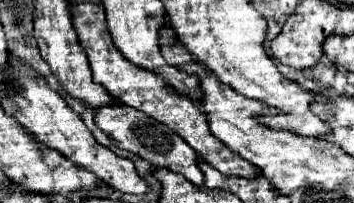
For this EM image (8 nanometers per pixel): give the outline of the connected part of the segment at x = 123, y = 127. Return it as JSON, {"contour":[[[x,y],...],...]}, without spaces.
{"contour":[[[109,104],[109,106],[101,106],[95,110],[95,124],[109,134],[115,144],[123,150],[129,150],[137,156],[141,156],[143,160],[147,160],[151,166],[163,166],[169,168],[181,176],[185,176],[189,182],[193,182],[195,186],[203,184],[203,172],[199,170],[199,160],[197,160],[197,152],[181,138],[177,136],[171,128],[163,126],[161,122],[153,120],[151,116],[147,116],[145,112],[139,112],[135,108],[129,108],[125,104]]]}

